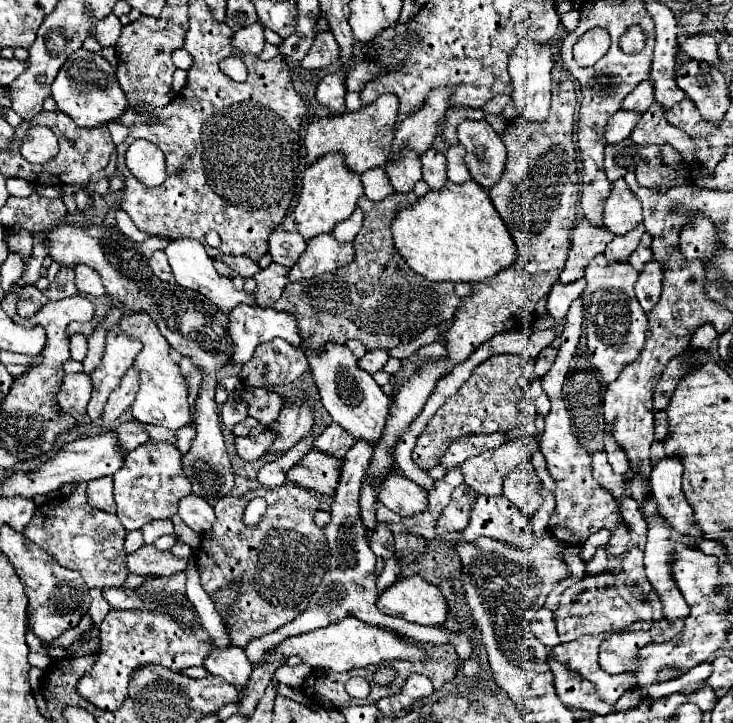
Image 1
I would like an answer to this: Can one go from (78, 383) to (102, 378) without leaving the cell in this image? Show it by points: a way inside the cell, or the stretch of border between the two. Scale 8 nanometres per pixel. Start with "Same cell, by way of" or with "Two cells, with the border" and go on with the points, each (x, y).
Two cells, with the border (89, 420), (86, 413), (86, 405), (89, 403), (89, 400), (91, 399), (93, 393), (93, 383), (91, 375)

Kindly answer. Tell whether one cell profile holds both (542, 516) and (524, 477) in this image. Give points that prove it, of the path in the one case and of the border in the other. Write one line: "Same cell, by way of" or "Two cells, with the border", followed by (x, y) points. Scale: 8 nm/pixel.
Two cells, with the border (530, 521), (531, 518), (535, 516), (535, 513), (537, 512), (538, 508), (543, 504), (543, 488)

